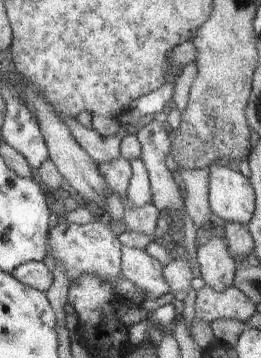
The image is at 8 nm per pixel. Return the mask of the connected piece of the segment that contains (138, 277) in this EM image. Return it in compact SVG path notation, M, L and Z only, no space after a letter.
M121 245L121 276L144 290L148 300L156 300L167 291L161 273L163 267L146 250Z

